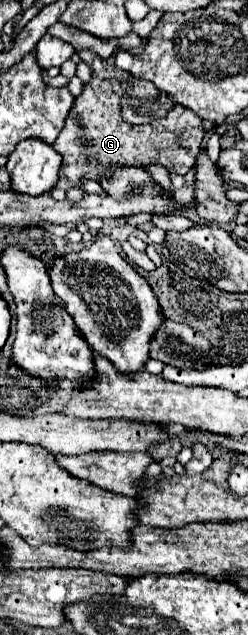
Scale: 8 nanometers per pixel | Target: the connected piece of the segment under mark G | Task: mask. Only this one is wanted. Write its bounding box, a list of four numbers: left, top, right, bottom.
[53,78,205,186]

